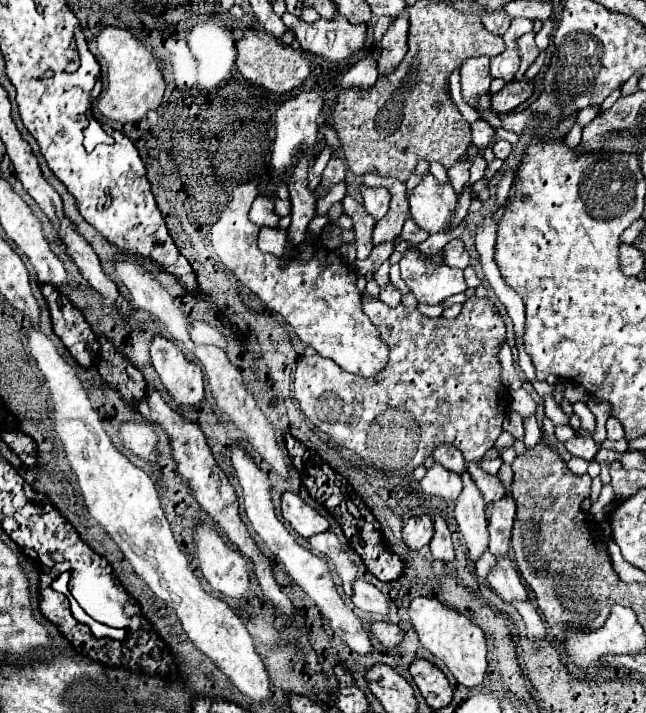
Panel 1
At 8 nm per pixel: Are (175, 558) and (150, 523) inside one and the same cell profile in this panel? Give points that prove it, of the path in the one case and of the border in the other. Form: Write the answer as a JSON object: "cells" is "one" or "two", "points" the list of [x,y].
{"cells":"one","points":[[155,543]]}

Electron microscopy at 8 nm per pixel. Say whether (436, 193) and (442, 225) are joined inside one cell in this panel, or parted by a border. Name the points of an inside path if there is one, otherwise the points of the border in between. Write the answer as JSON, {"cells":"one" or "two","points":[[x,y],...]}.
{"cells":"one","points":[[436,223]]}

